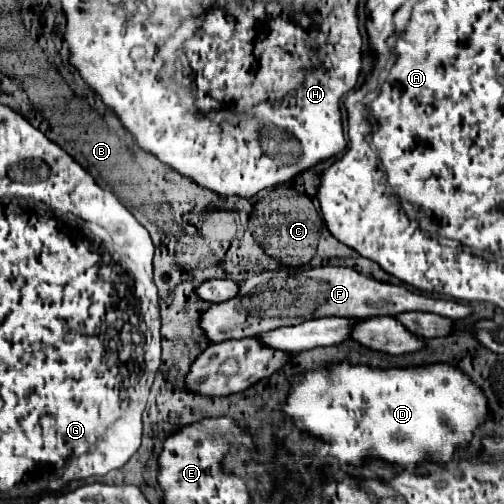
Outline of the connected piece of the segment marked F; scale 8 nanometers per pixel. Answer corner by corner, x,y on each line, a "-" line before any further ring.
322,266
304,272
258,272
246,280
238,282
238,294
226,302
210,304
208,310
200,314
200,330
208,344
220,344
226,340
250,338
260,332
276,330
280,326
294,326
308,318
322,316
344,316
344,318
366,318
372,314
396,316
400,312
434,312
446,318
466,318
472,314
470,306
462,306
448,298
432,298
422,292
406,290
404,286
394,286
368,278
352,268
344,266

